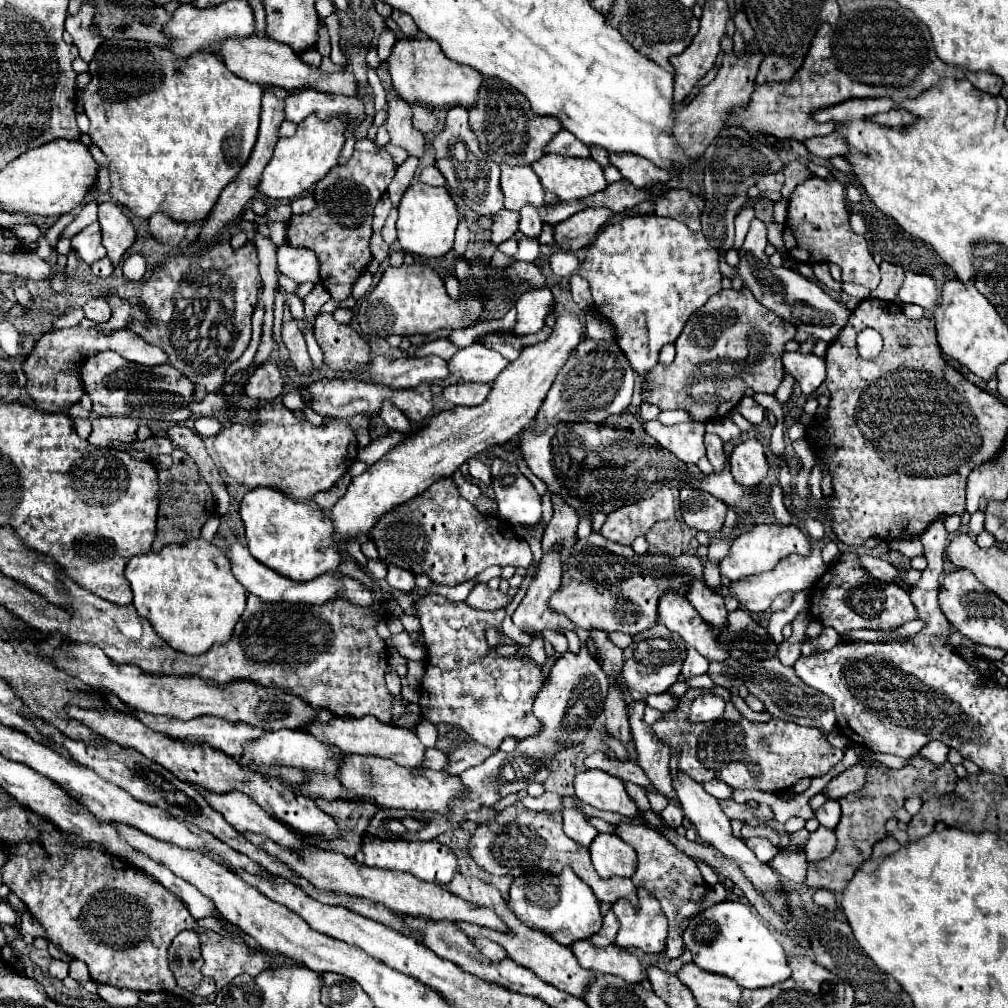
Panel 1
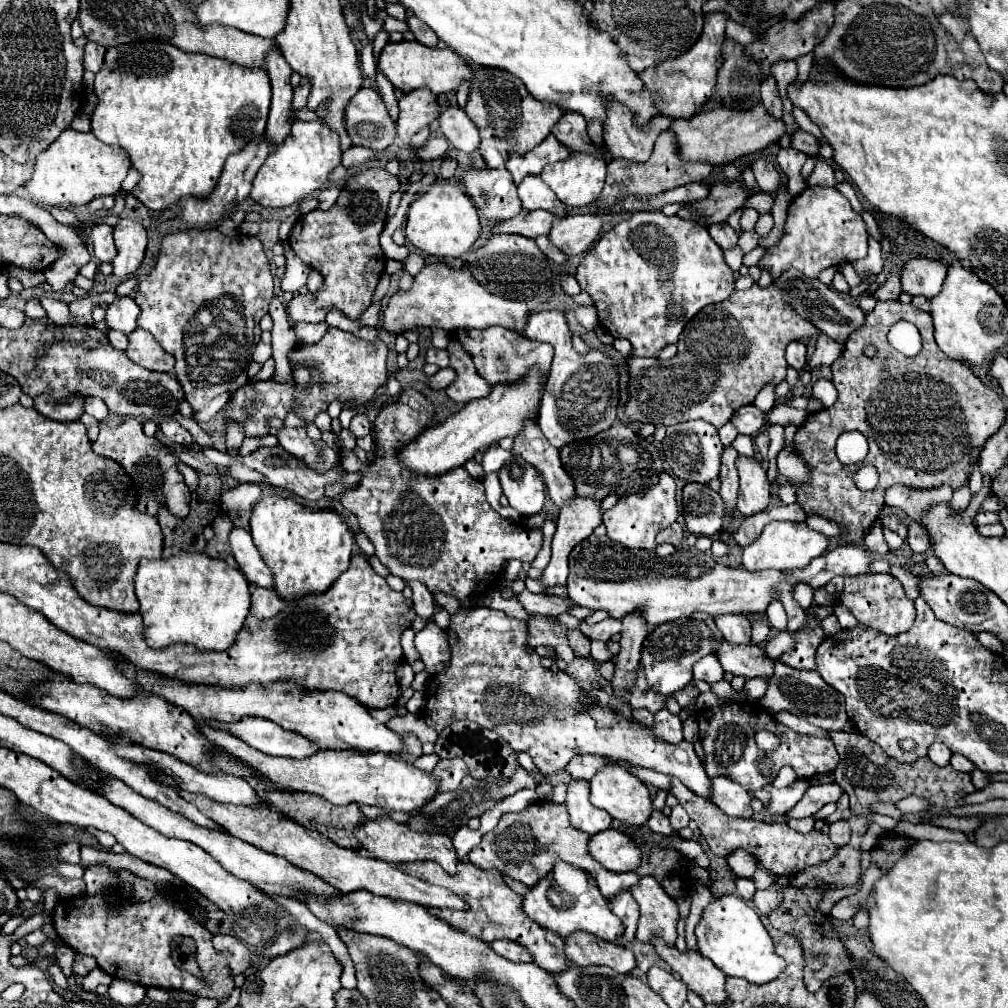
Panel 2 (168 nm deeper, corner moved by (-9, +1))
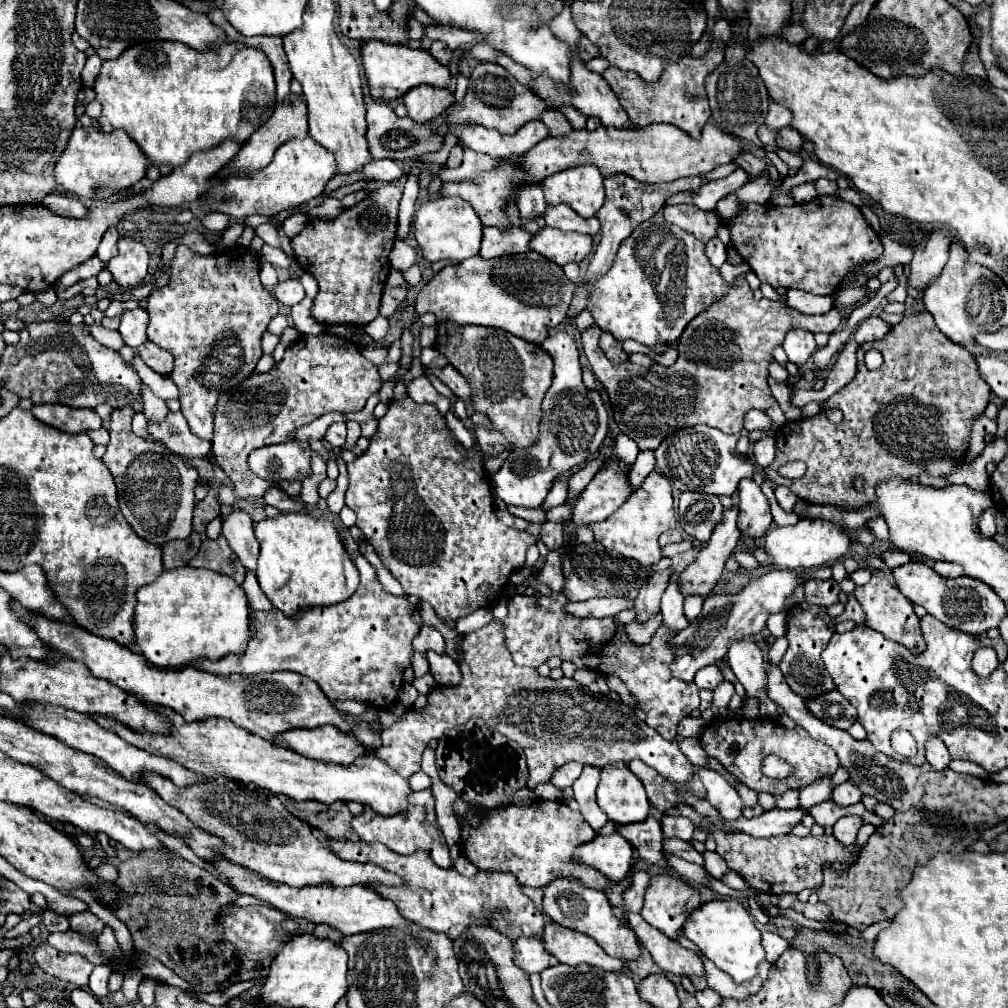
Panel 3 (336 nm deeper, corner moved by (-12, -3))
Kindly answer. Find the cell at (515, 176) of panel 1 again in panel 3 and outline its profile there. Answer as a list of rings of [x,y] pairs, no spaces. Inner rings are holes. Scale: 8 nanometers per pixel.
[[[568,205],[548,207],[544,221],[548,227],[560,229],[560,231],[576,231],[576,233],[584,233],[584,235],[592,235],[592,237],[600,231],[600,221],[596,217],[584,219],[576,211],[572,211]]]

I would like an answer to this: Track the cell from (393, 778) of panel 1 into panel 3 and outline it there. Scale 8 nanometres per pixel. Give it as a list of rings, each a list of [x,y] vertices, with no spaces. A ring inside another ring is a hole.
[[[144,703],[150,709],[156,709],[158,715],[166,715],[172,723],[172,729],[168,735],[154,735],[154,733],[138,733],[128,729],[124,723],[116,721],[114,717],[106,715],[88,715],[92,717],[98,725],[104,729],[110,729],[130,745],[150,751],[154,755],[168,757],[176,761],[178,751],[178,761],[182,767],[188,771],[194,771],[202,777],[230,777],[230,779],[240,779],[244,783],[254,783],[262,789],[268,789],[276,795],[286,795],[294,801],[320,801],[320,803],[334,803],[334,801],[358,801],[364,805],[370,805],[376,813],[380,815],[394,815],[406,809],[406,797],[410,795],[410,785],[406,779],[398,777],[394,769],[390,769],[384,761],[380,761],[374,753],[368,753],[366,757],[360,757],[358,761],[350,765],[338,765],[338,763],[324,763],[324,761],[314,761],[304,755],[298,755],[296,751],[290,749],[280,749],[272,745],[270,741],[248,733],[246,729],[222,721],[222,719],[204,719],[204,721],[184,721],[178,717],[178,713],[170,713],[166,707],[152,707],[150,703]]]

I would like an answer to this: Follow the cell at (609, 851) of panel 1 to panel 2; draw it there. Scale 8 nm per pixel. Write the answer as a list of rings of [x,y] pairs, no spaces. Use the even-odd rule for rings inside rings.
[[[605,829],[589,841],[589,853],[609,871],[635,871],[641,865],[639,847],[621,831]]]

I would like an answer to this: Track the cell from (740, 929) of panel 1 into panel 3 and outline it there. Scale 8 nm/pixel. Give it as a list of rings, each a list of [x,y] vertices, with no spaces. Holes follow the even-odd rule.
[[[714,899],[700,905],[688,915],[682,925],[682,933],[700,949],[700,953],[704,953],[718,969],[728,973],[736,983],[752,979],[758,973],[758,963],[764,959],[760,931],[756,929],[748,909],[736,899]]]

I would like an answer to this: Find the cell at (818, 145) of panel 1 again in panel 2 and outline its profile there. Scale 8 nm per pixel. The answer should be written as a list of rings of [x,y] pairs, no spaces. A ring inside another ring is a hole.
[[[797,131],[793,137],[791,137],[791,147],[805,153],[805,155],[817,155],[819,153],[819,147],[821,147],[821,141],[811,135],[811,133],[805,133],[805,131]]]

